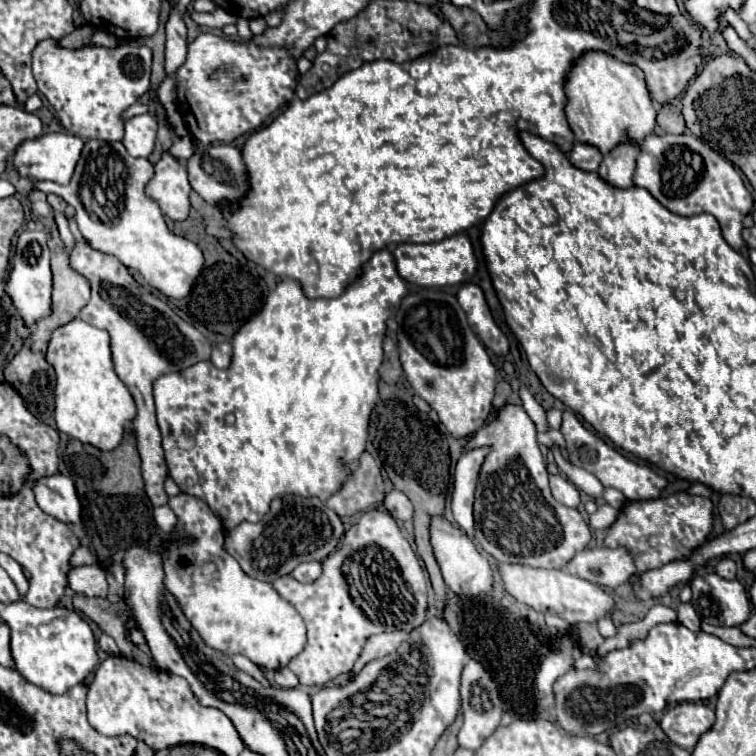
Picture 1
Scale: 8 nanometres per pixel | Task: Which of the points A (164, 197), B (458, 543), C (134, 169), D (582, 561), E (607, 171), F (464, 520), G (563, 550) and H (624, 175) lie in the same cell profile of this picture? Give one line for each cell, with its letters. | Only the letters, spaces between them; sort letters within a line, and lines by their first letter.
A
B
C
D
E H
F
G

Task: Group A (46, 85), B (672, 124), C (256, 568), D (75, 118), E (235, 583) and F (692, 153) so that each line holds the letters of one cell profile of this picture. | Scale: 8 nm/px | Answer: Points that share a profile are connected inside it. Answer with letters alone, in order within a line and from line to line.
A D
B
C
E
F

